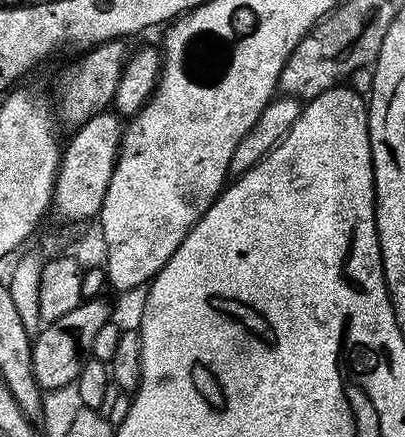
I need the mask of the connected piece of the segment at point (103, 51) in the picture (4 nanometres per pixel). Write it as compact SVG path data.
M107 40L86 49L87 52L59 80L59 104L57 100L57 120L68 130L76 130L89 122L97 114L108 111L112 107L117 82L127 63L129 48L123 40Z

